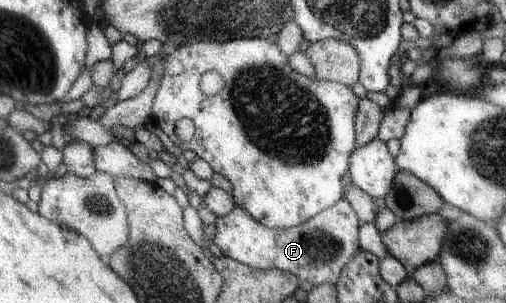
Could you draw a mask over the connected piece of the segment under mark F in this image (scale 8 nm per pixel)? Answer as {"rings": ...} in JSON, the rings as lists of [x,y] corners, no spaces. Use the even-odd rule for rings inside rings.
{"rings":[[[342,198],[303,224],[291,228],[261,226],[236,204],[225,216],[216,217],[213,225],[216,228],[213,241],[222,256],[260,271],[277,269],[286,272],[311,287],[334,285],[341,269],[361,250],[358,244],[360,224],[348,202]]]}

